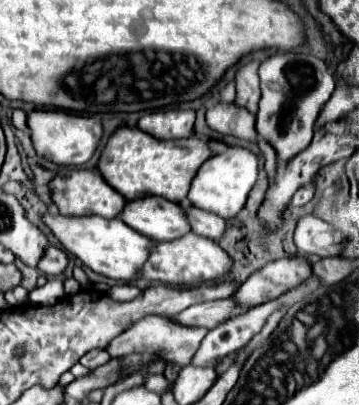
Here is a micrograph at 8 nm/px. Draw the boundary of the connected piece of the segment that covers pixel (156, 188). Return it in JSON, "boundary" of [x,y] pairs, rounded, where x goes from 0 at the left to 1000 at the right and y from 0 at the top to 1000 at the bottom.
{"boundary":[[[343,309],[320,319],[298,358],[287,363],[270,417],[287,432],[287,442],[315,467],[326,467],[326,477],[337,477],[354,496],[409,486],[409,481],[448,481],[482,501],[504,501],[521,486],[526,452],[543,437],[549,417],[582,388],[588,388],[588,373],[577,353],[549,343],[543,333],[521,343],[448,348],[398,328],[382,314]]]}

